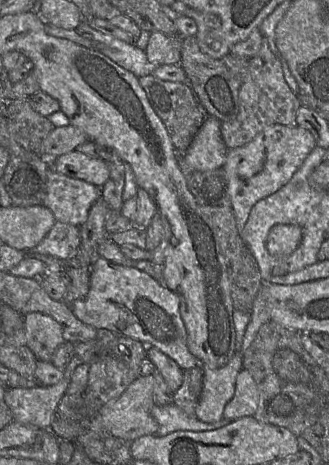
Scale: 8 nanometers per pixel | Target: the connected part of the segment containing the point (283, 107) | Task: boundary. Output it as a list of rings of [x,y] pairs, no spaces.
[[[263,37],[260,50],[250,58],[248,71],[239,90],[239,113],[232,121],[221,122],[221,134],[228,149],[241,147],[268,126],[282,124],[296,126],[298,109],[301,106],[296,95],[284,79],[280,59],[271,51]]]

